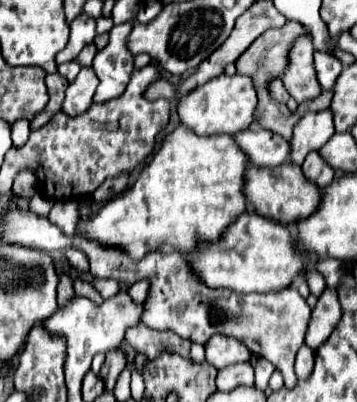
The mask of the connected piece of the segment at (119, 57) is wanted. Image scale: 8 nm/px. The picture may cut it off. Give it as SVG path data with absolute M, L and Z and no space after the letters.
M127 20L119 26L113 26L109 32L109 44L105 50L99 50L93 60L93 70L99 78L95 92L95 102L107 102L125 92L133 70L133 54L127 48L129 34L135 26L135 20Z

